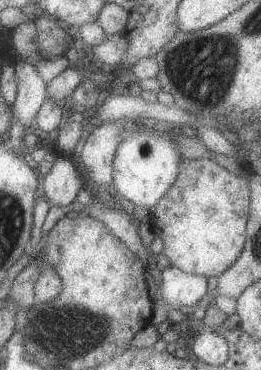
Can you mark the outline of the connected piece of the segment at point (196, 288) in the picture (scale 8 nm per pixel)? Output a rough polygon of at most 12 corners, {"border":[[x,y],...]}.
{"border":[[178,267],[162,269],[151,324],[172,310],[197,307],[208,279]]}

